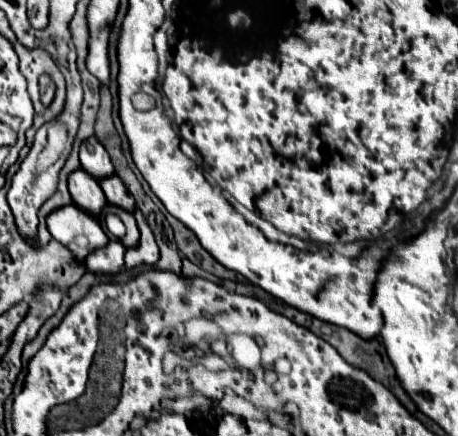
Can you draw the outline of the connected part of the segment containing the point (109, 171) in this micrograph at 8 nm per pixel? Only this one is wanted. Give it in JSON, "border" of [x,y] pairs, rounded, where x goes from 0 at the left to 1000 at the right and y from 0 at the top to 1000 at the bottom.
{"border":[[[194,314],[194,319],[186,319],[186,328],[177,328],[172,365],[177,365],[177,383],[207,411],[247,401],[247,378],[242,378],[238,351],[229,346],[229,337],[216,328],[212,314]]]}

